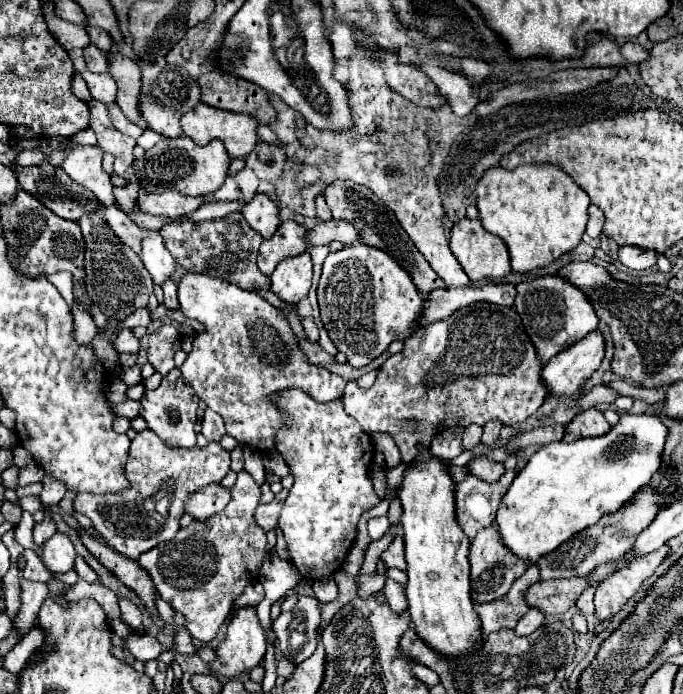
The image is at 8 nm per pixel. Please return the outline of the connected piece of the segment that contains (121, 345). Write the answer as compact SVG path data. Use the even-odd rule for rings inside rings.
M124 329L119 333L114 348L118 353L137 353L140 349L139 339L133 335L131 329Z

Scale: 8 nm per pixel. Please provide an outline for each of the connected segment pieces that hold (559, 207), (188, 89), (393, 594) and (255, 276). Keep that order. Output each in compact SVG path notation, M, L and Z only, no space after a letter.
M526 164L512 172L490 168L476 186L482 226L498 236L510 252L512 272L544 268L582 242L588 222L588 194L556 166Z
M150 64L142 68L142 88L140 88L140 114L146 122L148 130L162 134L166 138L182 136L182 128L178 124L180 116L192 110L200 102L200 88L196 80L180 66L158 66Z
M386 578L386 586L384 586L384 594L388 598L388 604L392 610L396 612L406 612L408 610L408 600L404 594L404 588L390 578Z
M234 212L222 220L214 222L172 222L160 230L168 252L174 260L190 272L204 272L212 278L220 278L226 282L236 284L242 290L256 290L264 288L270 290L270 278L262 276L256 266L258 246L262 242L260 234L254 232L240 212Z

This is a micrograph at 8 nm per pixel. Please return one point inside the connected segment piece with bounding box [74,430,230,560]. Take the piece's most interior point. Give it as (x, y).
(148, 512)

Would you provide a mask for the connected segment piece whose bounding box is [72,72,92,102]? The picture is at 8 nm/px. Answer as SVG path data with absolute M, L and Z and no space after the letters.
M76 72L74 78L72 78L72 92L74 92L80 100L84 100L84 102L92 100L92 96L90 96L90 92L88 92L88 86L84 84L84 80L82 80L82 76L80 76L78 72Z

